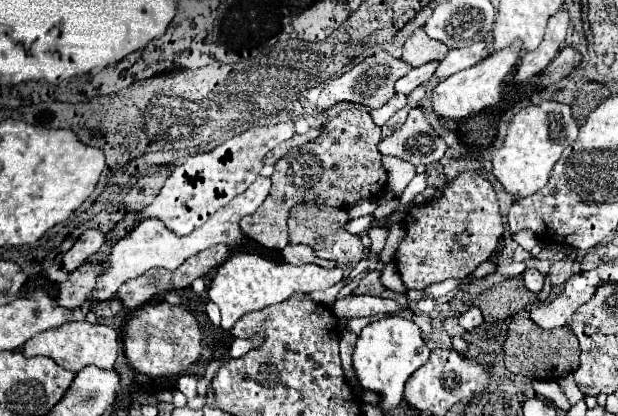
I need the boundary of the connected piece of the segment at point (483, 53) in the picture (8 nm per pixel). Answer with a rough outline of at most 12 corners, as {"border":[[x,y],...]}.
{"border":[[486,44],[450,50],[434,76],[444,80],[488,56]]}

